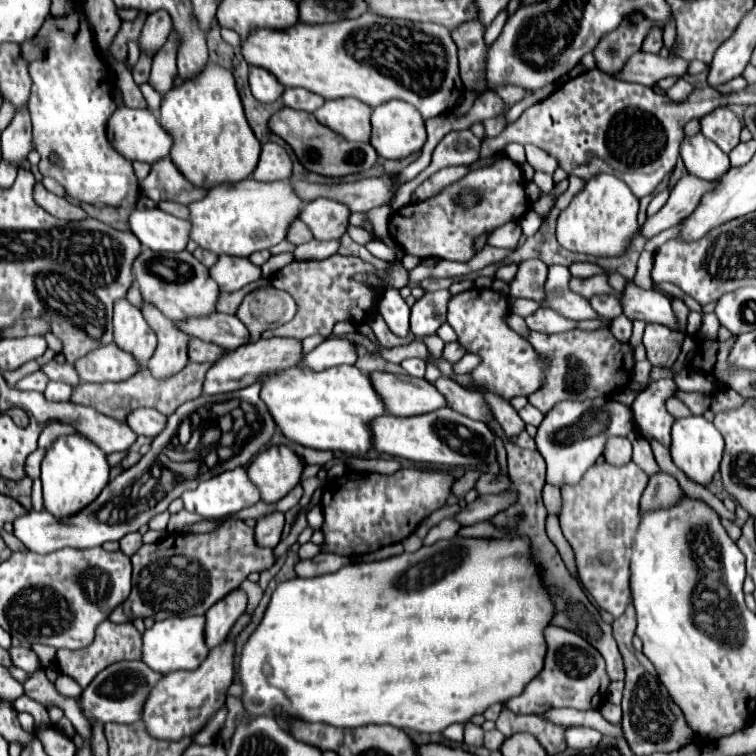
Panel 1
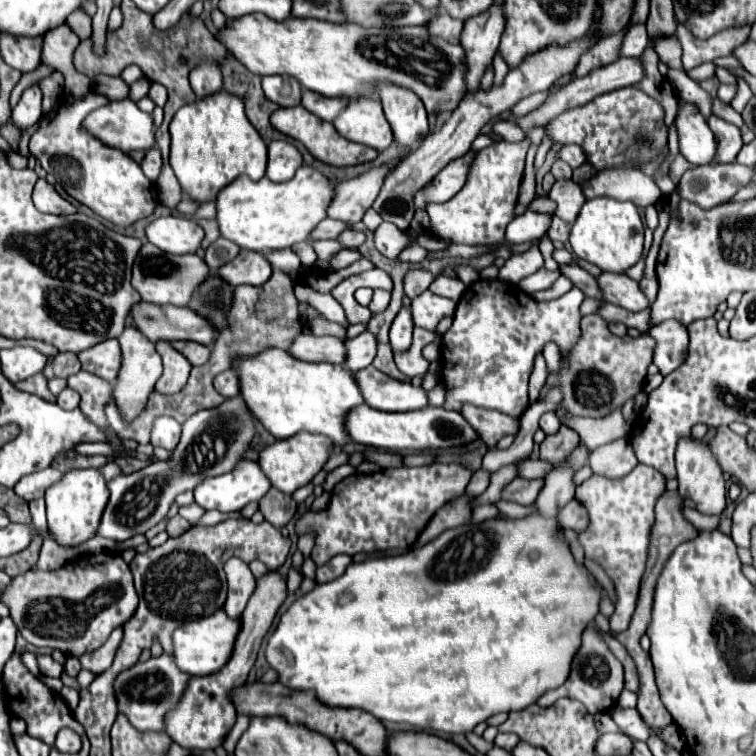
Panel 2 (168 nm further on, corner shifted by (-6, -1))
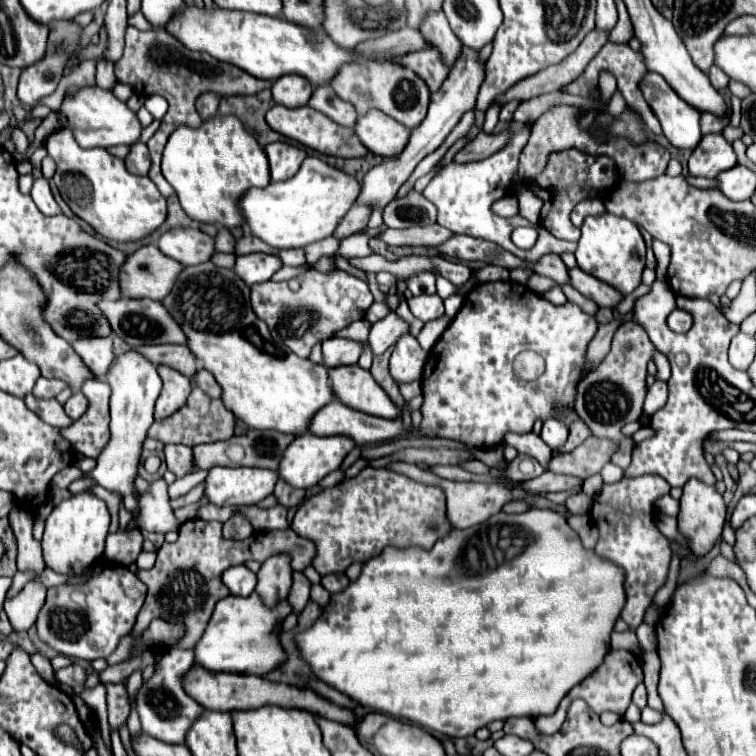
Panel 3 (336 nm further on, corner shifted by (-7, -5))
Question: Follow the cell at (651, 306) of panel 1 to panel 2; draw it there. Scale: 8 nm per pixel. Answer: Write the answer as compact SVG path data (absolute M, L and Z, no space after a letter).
M604 272L598 276L598 284L602 286L602 294L606 302L612 302L616 306L622 306L630 312L642 312L650 308L650 302L646 294L642 292L640 284L626 274L610 274Z

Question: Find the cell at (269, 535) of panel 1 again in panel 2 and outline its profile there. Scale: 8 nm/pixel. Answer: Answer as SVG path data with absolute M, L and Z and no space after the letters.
M270 488L264 494L264 498L260 500L260 512L266 522L270 522L278 530L282 530L290 522L290 518L294 516L296 502L292 500L292 496L286 496L286 494Z

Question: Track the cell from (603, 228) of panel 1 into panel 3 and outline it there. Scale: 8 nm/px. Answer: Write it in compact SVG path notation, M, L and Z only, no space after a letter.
M605 212L603 216L585 218L581 226L581 240L575 250L577 266L597 280L613 286L623 296L631 294L641 284L641 274L645 270L645 242L639 228L621 216Z

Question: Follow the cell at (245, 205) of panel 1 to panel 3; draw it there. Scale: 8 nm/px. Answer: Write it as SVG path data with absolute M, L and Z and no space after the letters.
M307 156L293 178L285 182L271 182L267 188L247 190L241 198L241 212L253 236L259 236L279 250L303 248L331 236L341 218L355 204L359 192L361 182L355 176L333 168L315 156Z

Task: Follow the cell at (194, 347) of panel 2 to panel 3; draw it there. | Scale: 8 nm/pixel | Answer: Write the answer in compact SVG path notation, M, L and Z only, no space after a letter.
M159 344L159 346L137 346L135 348L139 354L143 354L151 364L159 366L165 364L173 370L179 370L187 378L195 374L197 360L191 358L191 352L185 346L179 344Z

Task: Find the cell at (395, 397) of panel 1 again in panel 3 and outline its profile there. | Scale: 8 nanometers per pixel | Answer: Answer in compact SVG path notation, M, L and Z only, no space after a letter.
M357 364L337 366L327 368L327 376L335 398L345 406L389 420L393 420L399 414L399 410L387 398L383 388L377 382L373 382L369 370L363 370Z

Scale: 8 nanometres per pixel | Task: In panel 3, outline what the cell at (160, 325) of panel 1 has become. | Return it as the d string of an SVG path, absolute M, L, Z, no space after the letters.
M157 366L157 372L163 380L163 390L155 404L155 420L165 420L185 406L191 394L191 382L187 376L171 370L169 366Z

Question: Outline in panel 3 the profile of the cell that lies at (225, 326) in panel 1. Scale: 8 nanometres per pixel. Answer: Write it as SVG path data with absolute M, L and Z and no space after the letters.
M119 298L119 300L101 300L97 302L97 308L105 314L113 336L119 336L125 340L131 348L141 344L185 344L183 332L179 330L179 324L167 314L161 302L151 298L131 300L131 298Z

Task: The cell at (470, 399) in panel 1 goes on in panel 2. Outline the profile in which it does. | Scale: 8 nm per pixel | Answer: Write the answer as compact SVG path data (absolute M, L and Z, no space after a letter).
M464 404L460 412L466 420L470 420L472 426L476 426L478 434L482 434L482 442L486 442L488 446L496 446L502 436L518 432L518 422L502 412L494 412L470 404Z

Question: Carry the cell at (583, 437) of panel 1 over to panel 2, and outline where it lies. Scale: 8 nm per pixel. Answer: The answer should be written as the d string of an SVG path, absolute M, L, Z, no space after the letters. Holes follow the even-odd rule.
M566 454L564 462L556 466L548 476L546 484L540 490L536 500L538 514L512 520L512 518L492 518L480 524L464 524L458 528L450 528L442 532L434 542L428 542L422 548L416 548L404 556L388 556L388 558L370 558L360 564L350 564L346 572L326 584L316 584L310 592L292 602L292 606L280 616L280 622L274 634L268 638L266 660L272 670L278 672L278 682L290 690L312 690L316 700L328 708L360 708L378 720L388 722L404 722L414 726L416 730L426 732L446 732L446 734L464 734L474 730L476 724L488 720L498 712L522 710L538 700L538 696L554 686L560 686L570 672L570 662L574 650L578 650L578 638L586 624L594 620L600 602L600 590L594 586L590 574L584 566L578 566L570 554L570 548L554 538L558 528L556 512L574 498L574 476L578 468L572 468L570 454ZM348 592L352 600L348 604L340 604L338 596Z

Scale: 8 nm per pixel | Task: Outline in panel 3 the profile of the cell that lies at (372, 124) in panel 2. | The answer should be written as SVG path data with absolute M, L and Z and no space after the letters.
M371 110L365 116L357 118L355 132L359 140L377 156L395 158L403 152L409 142L409 128L395 122L391 116Z

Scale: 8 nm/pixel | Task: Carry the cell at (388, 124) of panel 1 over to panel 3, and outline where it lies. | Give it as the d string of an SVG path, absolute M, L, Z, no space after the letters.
M361 60L361 62L349 62L339 68L339 72L331 78L331 88L339 98L345 102L351 102L357 110L359 116L367 114L369 110L377 108L397 122L401 122L407 128L419 126L427 114L429 106L429 86L419 78L413 70L399 62L389 62L389 60Z

